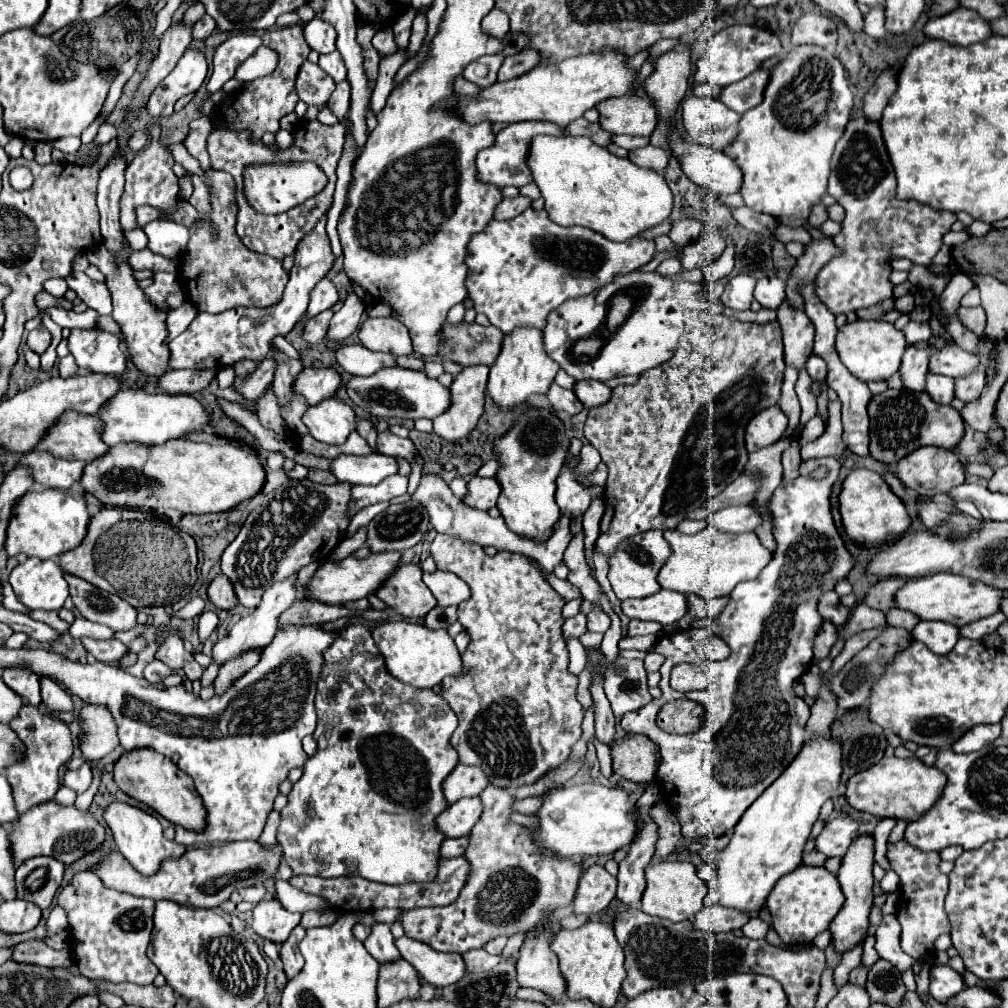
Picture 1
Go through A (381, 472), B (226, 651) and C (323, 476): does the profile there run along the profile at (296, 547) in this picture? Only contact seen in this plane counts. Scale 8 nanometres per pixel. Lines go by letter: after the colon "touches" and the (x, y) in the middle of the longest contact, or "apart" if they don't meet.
A: touches (344, 482)
B: touches (267, 589)
C: touches (321, 483)

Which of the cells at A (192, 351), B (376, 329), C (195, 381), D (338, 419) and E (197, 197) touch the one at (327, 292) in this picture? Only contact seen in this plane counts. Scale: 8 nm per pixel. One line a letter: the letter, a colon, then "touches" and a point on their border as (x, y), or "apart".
A: touches (310, 292)
B: apart
C: apart
D: apart
E: apart

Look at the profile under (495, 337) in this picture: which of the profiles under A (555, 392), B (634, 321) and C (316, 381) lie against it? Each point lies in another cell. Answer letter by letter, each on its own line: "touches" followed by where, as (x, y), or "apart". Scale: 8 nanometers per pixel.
A: apart
B: apart
C: apart

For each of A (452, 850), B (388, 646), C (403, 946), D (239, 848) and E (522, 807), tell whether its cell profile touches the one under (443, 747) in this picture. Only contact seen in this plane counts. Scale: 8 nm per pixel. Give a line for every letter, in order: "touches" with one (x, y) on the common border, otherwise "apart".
A: touches (440, 846)
B: touches (389, 671)
C: apart
D: touches (280, 852)
E: apart

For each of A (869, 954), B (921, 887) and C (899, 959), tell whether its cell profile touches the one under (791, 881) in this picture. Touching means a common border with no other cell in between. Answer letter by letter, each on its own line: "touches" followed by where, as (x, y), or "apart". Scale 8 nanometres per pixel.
A: apart
B: apart
C: apart

